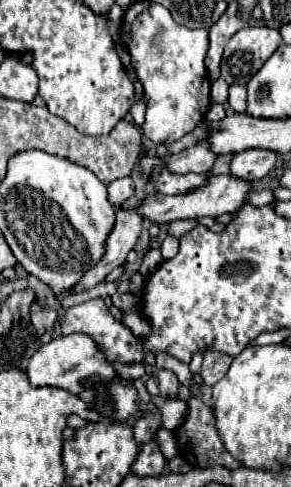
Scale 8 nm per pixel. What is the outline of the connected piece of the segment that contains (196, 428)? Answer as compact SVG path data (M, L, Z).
M196 396L188 398L188 412L182 420L182 424L174 430L176 442L178 442L178 452L180 456L194 468L212 468L212 466L224 466L228 470L236 470L242 464L238 460L234 460L230 456L230 452L224 448L218 432L216 432L216 424L214 424L214 414L212 410Z

